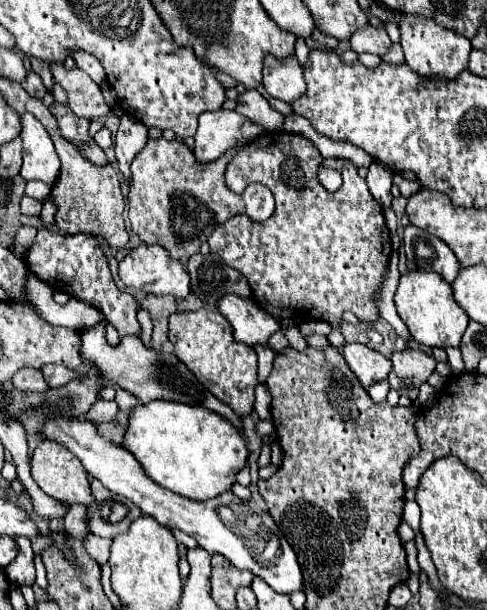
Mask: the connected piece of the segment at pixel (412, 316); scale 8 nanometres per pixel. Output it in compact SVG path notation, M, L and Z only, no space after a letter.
M407 272L401 276L399 286L395 290L395 304L397 304L397 314L401 320L407 324L409 334L413 340L421 346L429 348L457 348L461 342L461 336L469 324L469 316L461 306L457 306L453 298L451 284L447 284L441 276L433 272Z

